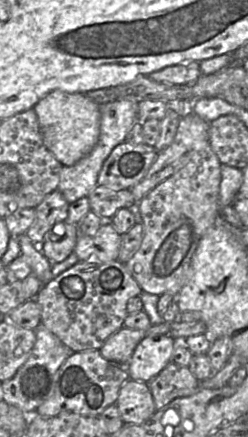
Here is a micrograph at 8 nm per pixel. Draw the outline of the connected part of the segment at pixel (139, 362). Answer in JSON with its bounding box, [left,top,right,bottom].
[126,335,175,383]

